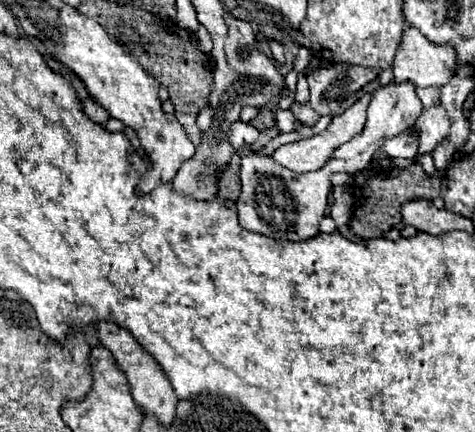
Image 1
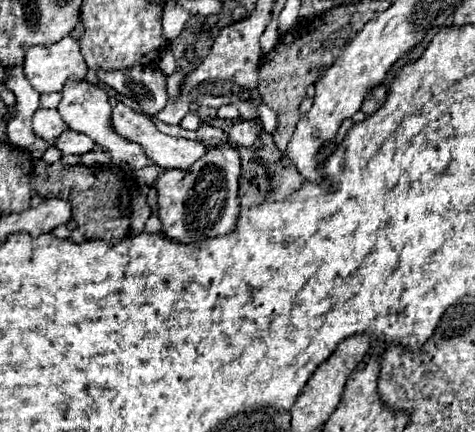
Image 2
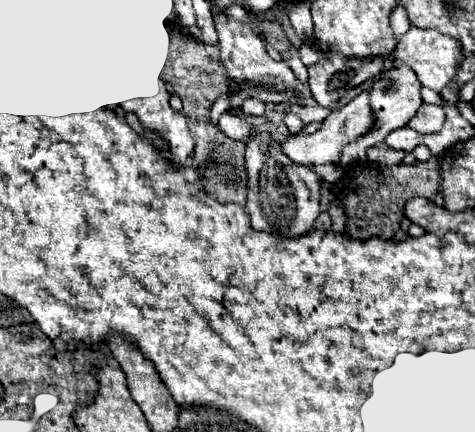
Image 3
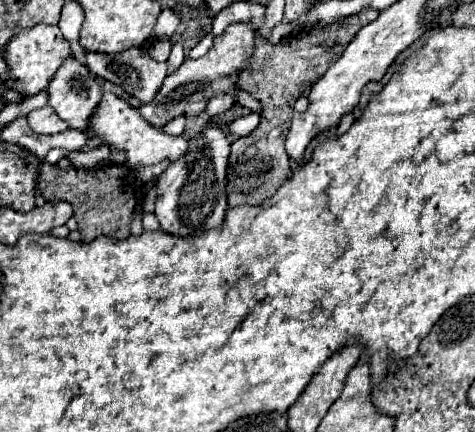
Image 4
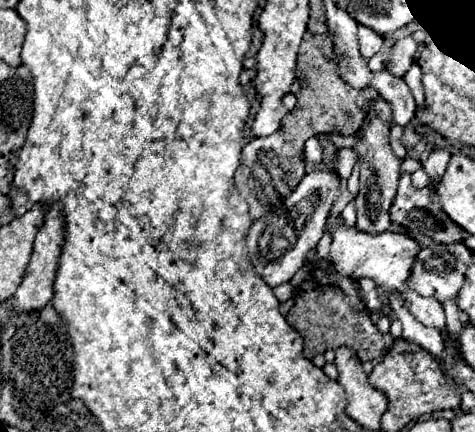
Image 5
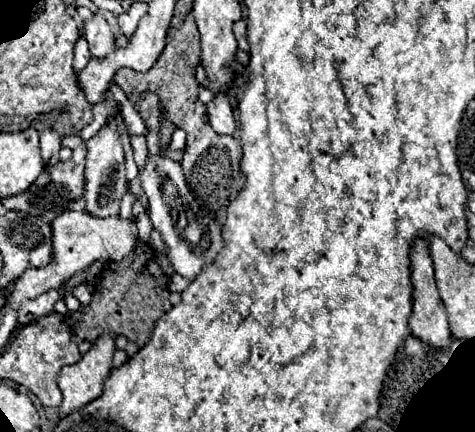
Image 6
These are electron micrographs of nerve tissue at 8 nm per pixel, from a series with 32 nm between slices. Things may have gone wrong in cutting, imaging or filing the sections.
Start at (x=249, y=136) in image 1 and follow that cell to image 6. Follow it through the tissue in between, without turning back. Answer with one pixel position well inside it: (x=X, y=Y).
(x=178, y=141)

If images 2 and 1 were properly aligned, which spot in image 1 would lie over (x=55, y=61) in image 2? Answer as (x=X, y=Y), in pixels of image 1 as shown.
(x=428, y=54)

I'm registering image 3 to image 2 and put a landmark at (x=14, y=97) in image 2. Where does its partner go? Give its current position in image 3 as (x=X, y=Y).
(x=463, y=93)

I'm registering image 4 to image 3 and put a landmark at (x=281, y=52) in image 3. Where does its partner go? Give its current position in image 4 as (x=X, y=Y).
(x=192, y=50)

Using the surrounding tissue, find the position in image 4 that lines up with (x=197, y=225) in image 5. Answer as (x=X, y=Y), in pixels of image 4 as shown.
(x=254, y=255)

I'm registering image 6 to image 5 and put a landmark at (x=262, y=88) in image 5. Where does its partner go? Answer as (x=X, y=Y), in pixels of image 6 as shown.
(x=230, y=83)

